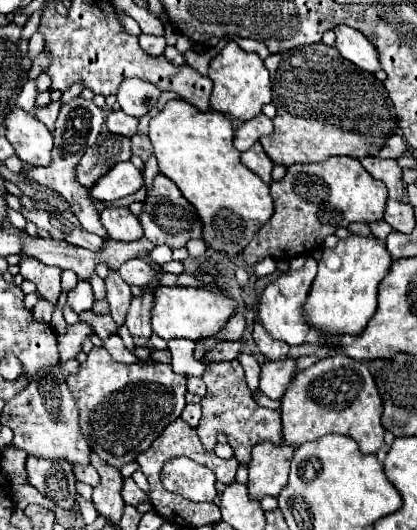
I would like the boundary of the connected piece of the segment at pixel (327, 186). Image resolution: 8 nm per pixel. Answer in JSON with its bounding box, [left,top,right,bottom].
[242,156,386,264]

